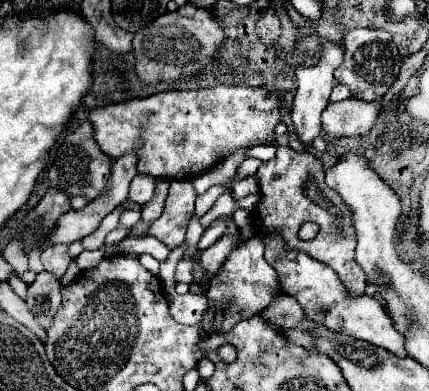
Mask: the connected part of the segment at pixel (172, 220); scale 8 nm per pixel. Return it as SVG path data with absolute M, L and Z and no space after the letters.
M173 180L161 218L149 226L137 222L133 232L149 232L149 236L159 238L169 248L177 248L185 240L185 230L195 208L195 198L197 194L189 180Z

